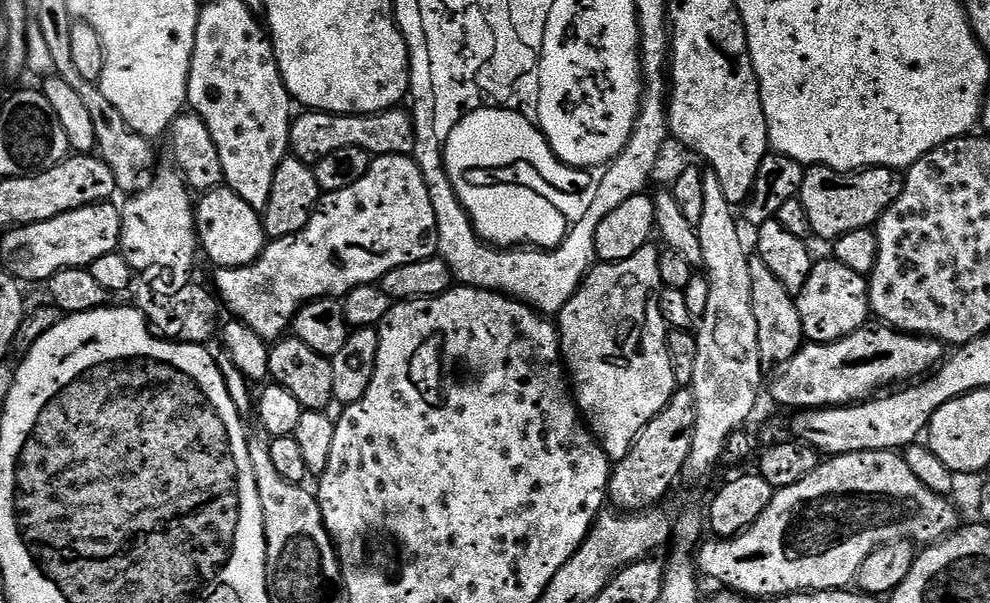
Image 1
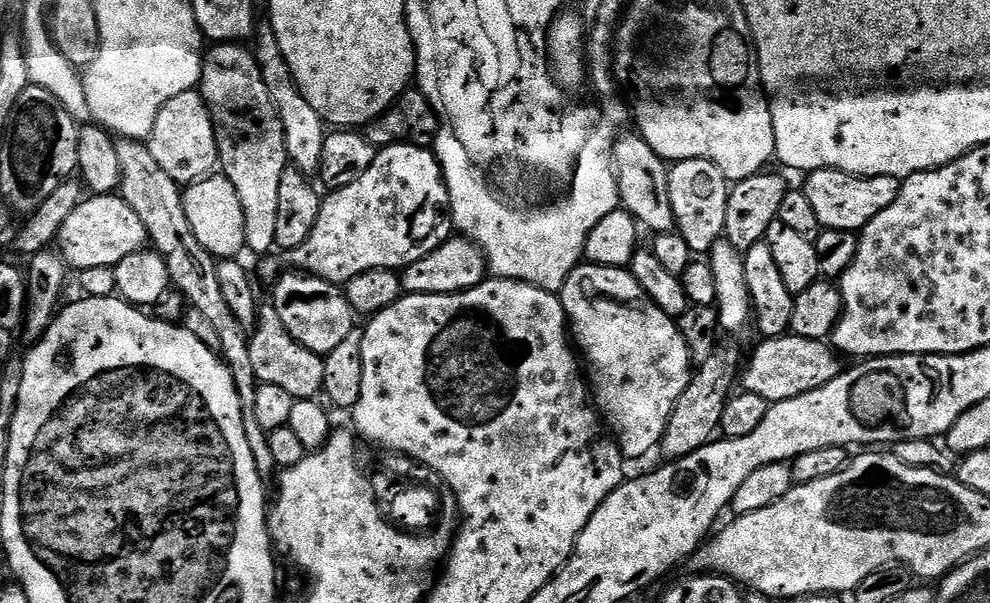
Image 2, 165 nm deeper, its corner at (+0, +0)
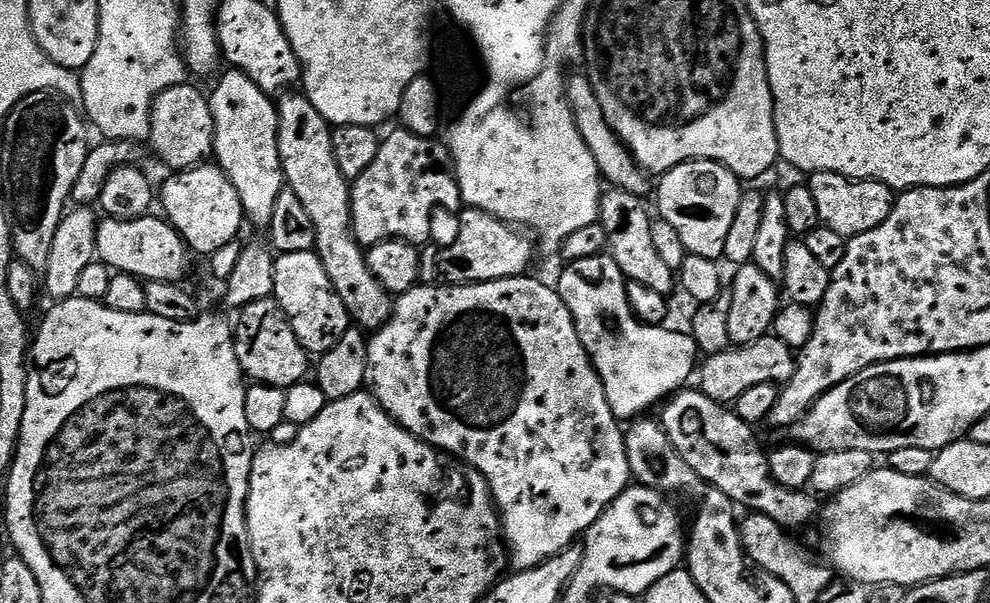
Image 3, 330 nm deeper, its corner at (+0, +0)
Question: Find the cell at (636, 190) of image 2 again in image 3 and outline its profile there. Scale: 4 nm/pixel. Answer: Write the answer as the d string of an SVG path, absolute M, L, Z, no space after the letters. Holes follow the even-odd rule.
M569 75L566 83L568 104L572 108L572 117L578 126L578 134L582 134L590 154L594 154L594 162L598 166L601 177L607 183L609 180L609 185L612 188L621 188L641 198L647 197L647 192L648 195L650 192L650 184L648 188L649 173L638 166L626 145L621 142L616 131L610 126L610 122L606 122L606 114L602 114L602 106L598 102L598 94L594 94L594 86L588 80L587 75Z

